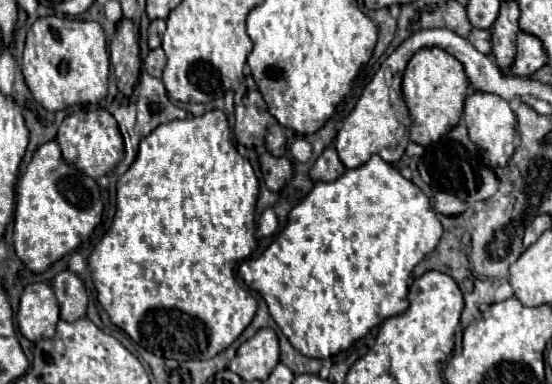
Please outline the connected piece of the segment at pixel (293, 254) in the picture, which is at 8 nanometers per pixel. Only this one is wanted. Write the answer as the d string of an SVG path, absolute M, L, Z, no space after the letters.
M374 154L364 166L360 168L354 168L354 170L346 170L338 180L334 182L316 182L314 188L308 192L308 196L292 208L290 216L288 216L288 224L286 228L274 238L274 242L266 248L266 252L258 258L252 258L252 260L244 260L238 268L238 274L242 276L242 280L256 292L262 294L262 298L266 300L268 308L270 308L270 316L276 320L276 324L280 326L280 330L284 332L284 336L290 340L290 344L306 354L306 356L312 356L312 358L328 358L328 356L334 356L346 348L350 348L356 340L360 340L362 336L366 336L370 332L370 328L374 326L380 326L386 318L390 316L396 316L396 314L402 314L406 308L408 308L408 280L410 280L410 274L414 270L414 266L426 256L430 254L438 240L442 236L442 224L436 216L436 212L432 210L430 206L430 200L428 196L416 186L412 184L410 180L406 180L392 164L384 162L378 154Z

